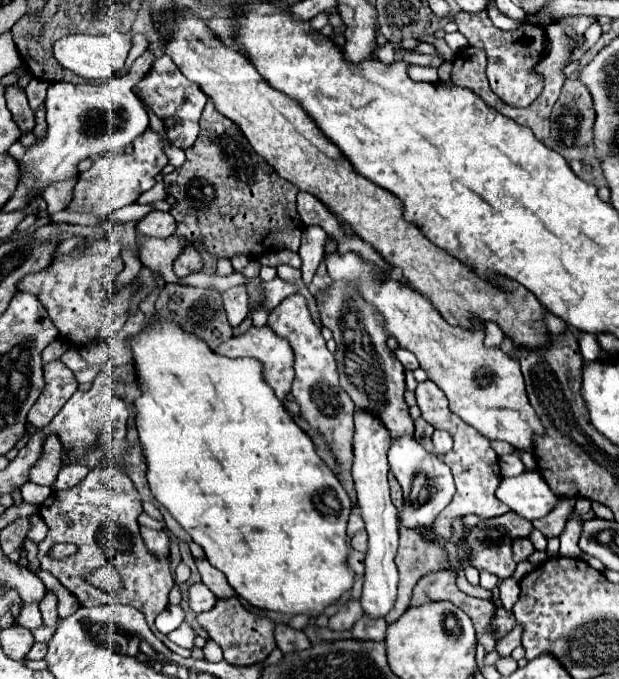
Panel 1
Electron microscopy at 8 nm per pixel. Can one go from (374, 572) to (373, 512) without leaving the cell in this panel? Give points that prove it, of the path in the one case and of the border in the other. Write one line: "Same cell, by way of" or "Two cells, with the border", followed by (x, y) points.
Same cell, by way of (378, 542)

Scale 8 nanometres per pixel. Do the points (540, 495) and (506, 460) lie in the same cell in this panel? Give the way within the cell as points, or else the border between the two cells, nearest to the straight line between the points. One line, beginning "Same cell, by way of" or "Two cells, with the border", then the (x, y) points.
Two cells, with the border (502, 478), (512, 478), (513, 476), (519, 476), (519, 474), (522, 474), (527, 470)

